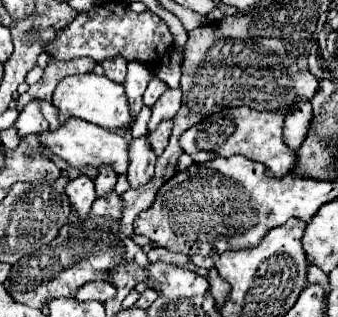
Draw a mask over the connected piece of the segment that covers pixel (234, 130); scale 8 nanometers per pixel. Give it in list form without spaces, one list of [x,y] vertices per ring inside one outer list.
[[[248,107],[222,109],[220,113],[214,113],[202,119],[198,125],[182,133],[180,147],[198,165],[212,161],[214,157],[244,155],[248,159],[262,163],[270,177],[282,177],[292,169],[296,161],[296,153],[290,147],[286,147],[282,139],[282,127],[284,127],[284,117],[282,113],[276,113],[276,111],[254,111]]]

